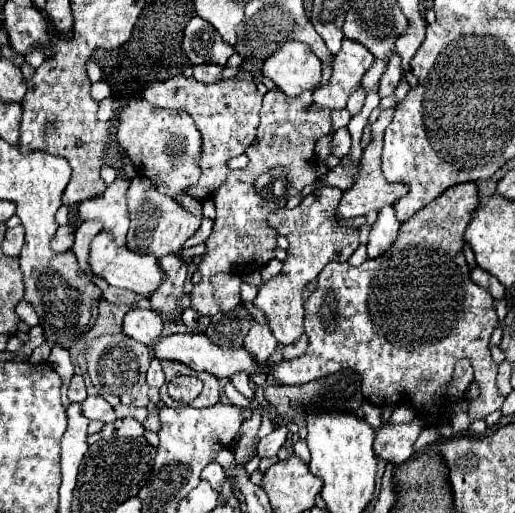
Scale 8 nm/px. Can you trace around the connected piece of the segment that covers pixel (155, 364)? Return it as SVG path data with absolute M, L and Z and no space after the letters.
M152 358L150 370L148 370L148 376L146 376L146 382L148 382L148 386L154 386L154 388L160 388L164 384L164 372L162 372L160 360Z

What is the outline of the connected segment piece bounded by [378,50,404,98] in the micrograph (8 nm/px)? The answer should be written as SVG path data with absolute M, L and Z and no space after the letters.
M394 50L392 56L390 56L390 60L388 60L388 68L386 68L386 72L382 74L382 80L380 80L378 92L380 92L382 98L394 94L394 88L396 88L398 80L402 78L402 72L404 72L404 70L402 70L402 64L400 64L400 56L398 56L396 50Z

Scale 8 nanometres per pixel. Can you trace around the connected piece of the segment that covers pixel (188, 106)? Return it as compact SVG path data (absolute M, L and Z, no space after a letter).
M178 74L166 82L152 84L144 92L144 98L158 108L186 110L192 116L196 128L202 134L202 154L198 160L202 174L198 182L188 190L188 196L196 200L204 200L212 196L228 174L226 162L234 156L244 154L246 148L256 138L258 112L262 106L262 94L258 92L256 84L244 78L230 78L230 80L220 80L216 84L202 84L194 78L184 78L182 74Z

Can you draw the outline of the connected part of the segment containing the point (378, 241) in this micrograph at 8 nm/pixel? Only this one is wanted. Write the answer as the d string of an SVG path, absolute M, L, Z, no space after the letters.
M386 206L378 212L378 218L370 230L370 240L368 240L368 256L370 258L376 258L380 256L382 252L386 252L396 236L398 236L398 230L400 230L400 222L394 214L394 208L392 206Z

